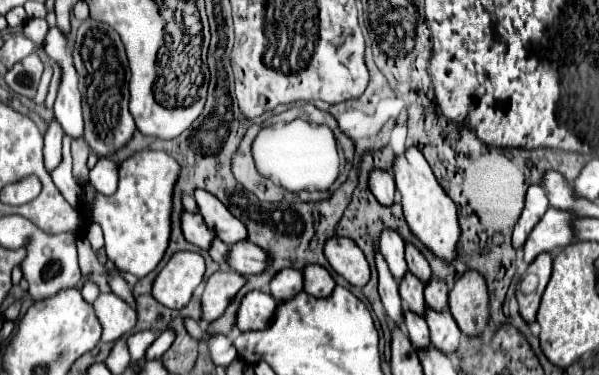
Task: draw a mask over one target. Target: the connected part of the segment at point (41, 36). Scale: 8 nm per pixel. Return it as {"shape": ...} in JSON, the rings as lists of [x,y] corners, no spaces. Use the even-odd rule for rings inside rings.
{"shape":[[[29,18],[29,20],[25,20],[25,26],[23,26],[23,34],[27,38],[31,38],[37,46],[43,44],[47,30],[49,30],[49,26],[47,26],[45,18]]]}

